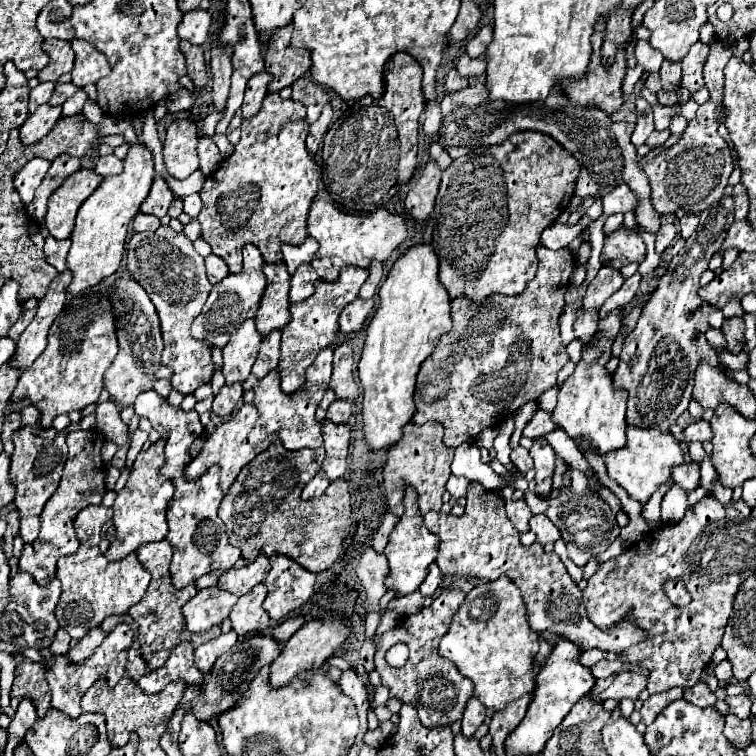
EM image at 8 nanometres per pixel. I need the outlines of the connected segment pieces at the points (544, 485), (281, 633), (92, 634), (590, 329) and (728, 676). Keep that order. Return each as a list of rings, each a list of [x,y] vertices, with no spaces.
[[[538,438],[534,442],[534,446],[530,448],[530,456],[534,460],[534,470],[536,470],[536,476],[534,476],[536,488],[534,488],[534,492],[540,498],[546,498],[552,492],[552,474],[554,474],[556,454],[544,438]]]
[[[298,616],[298,618],[288,618],[288,620],[282,622],[280,626],[272,628],[272,636],[278,640],[278,644],[284,644],[302,624],[304,624],[304,618],[302,618],[302,616]]]
[[[92,628],[74,648],[70,648],[68,652],[68,658],[72,664],[82,664],[82,660],[88,660],[94,650],[104,642],[106,638],[106,632],[102,632],[100,628]]]
[[[594,308],[594,312],[586,312],[582,310],[576,320],[574,320],[574,336],[582,342],[582,344],[588,344],[592,340],[592,336],[596,334],[598,330],[598,308]]]
[[[722,660],[722,662],[714,668],[714,674],[716,674],[718,680],[730,682],[730,680],[732,680],[732,664],[730,664],[730,660]]]

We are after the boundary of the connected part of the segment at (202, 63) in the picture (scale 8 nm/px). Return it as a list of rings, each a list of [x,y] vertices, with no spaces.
[[[180,42],[180,52],[186,58],[186,70],[190,80],[194,82],[196,88],[206,86],[208,82],[208,68],[206,68],[206,60],[204,60],[204,52],[200,46],[194,46],[190,42]]]

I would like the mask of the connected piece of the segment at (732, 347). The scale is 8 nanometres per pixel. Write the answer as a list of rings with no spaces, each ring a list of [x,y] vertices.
[[[728,318],[722,326],[726,336],[726,350],[732,354],[740,354],[744,348],[744,320],[742,318]]]

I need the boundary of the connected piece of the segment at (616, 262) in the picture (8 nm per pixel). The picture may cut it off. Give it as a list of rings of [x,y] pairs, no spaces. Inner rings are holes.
[[[620,226],[604,244],[602,250],[602,262],[612,266],[612,268],[622,268],[630,262],[644,262],[646,258],[646,246],[644,242],[638,238],[636,232],[628,232],[624,230],[624,226]]]

